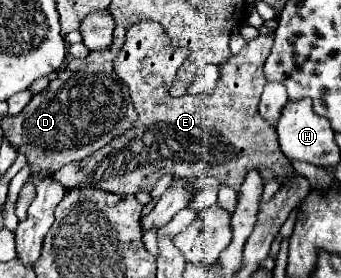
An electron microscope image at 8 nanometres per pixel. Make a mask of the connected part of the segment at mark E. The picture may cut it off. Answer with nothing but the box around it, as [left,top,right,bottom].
[51,20,295,194]

